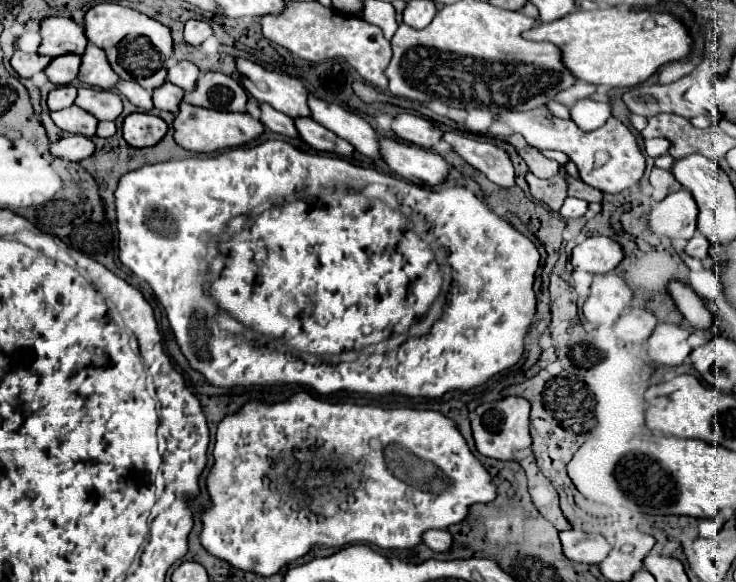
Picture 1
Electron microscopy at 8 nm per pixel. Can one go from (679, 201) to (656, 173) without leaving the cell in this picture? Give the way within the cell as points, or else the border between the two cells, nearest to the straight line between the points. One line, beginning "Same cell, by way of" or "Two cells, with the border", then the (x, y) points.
Two cells, with the border (655, 201), (663, 200), (663, 198), (667, 196), (667, 194), (671, 194), (671, 192), (678, 192), (679, 190), (681, 190), (681, 188), (684, 187)

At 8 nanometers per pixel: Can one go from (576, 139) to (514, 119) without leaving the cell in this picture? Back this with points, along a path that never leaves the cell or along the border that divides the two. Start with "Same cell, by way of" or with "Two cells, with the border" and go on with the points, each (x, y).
Same cell, by way of (545, 132)

